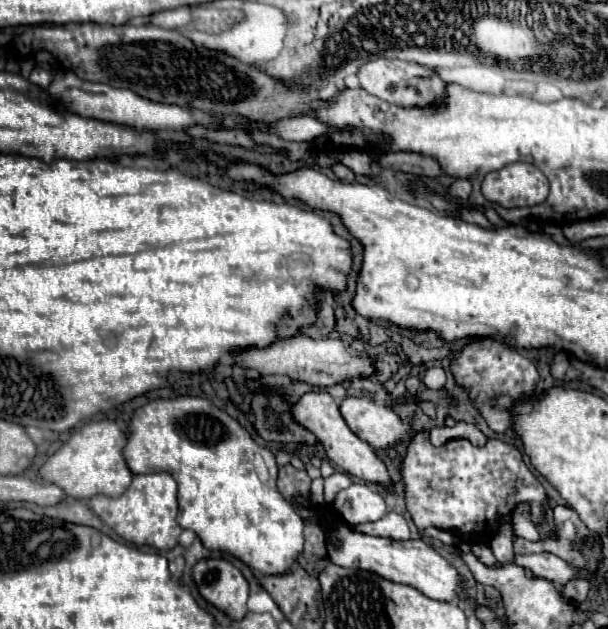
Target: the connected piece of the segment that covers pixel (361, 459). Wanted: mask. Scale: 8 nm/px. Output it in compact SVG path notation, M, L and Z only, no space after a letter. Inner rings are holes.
M325 391L319 393L305 393L297 405L293 405L293 417L299 425L303 425L305 429L309 429L311 433L315 433L315 437L323 443L327 457L339 465L345 473L363 479L365 483L375 483L375 485L383 485L383 487L391 487L391 475L383 463L383 459L375 453L375 449L365 443L363 439L359 439L345 423L345 419L339 413L339 405L333 401L333 397Z

